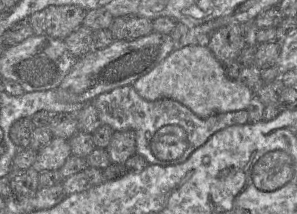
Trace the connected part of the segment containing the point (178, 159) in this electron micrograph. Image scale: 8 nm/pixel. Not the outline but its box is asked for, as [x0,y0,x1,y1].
[90,85,250,166]

